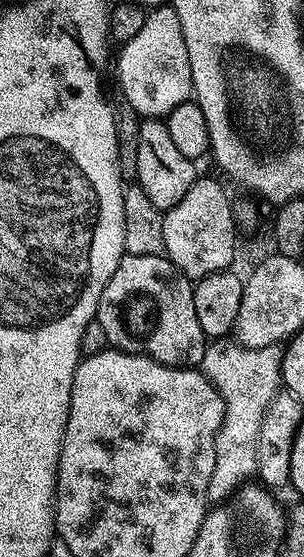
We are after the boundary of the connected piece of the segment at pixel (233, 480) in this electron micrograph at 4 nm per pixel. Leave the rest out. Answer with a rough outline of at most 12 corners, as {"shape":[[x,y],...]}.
{"shape":[[214,341],[200,370],[224,405],[206,494],[258,470],[264,413],[280,394],[276,343]]}

